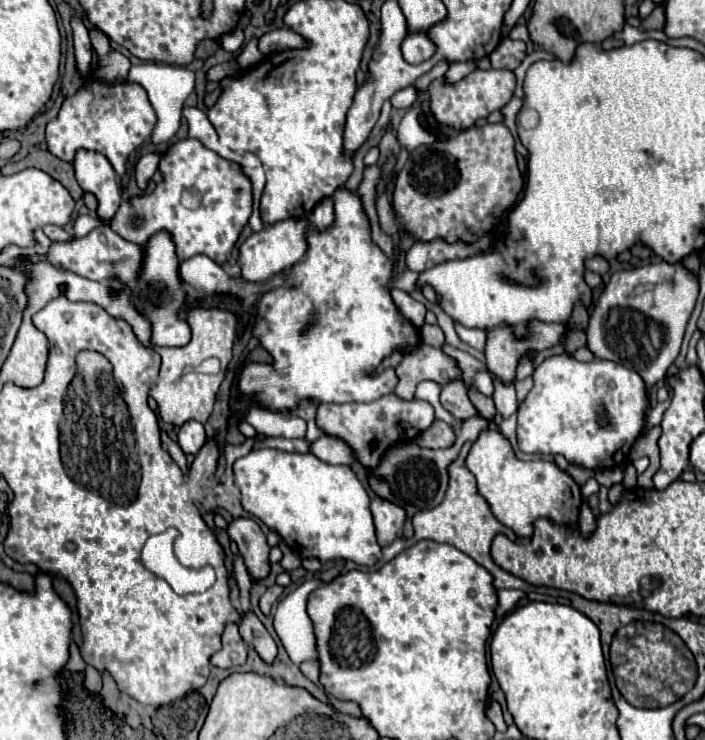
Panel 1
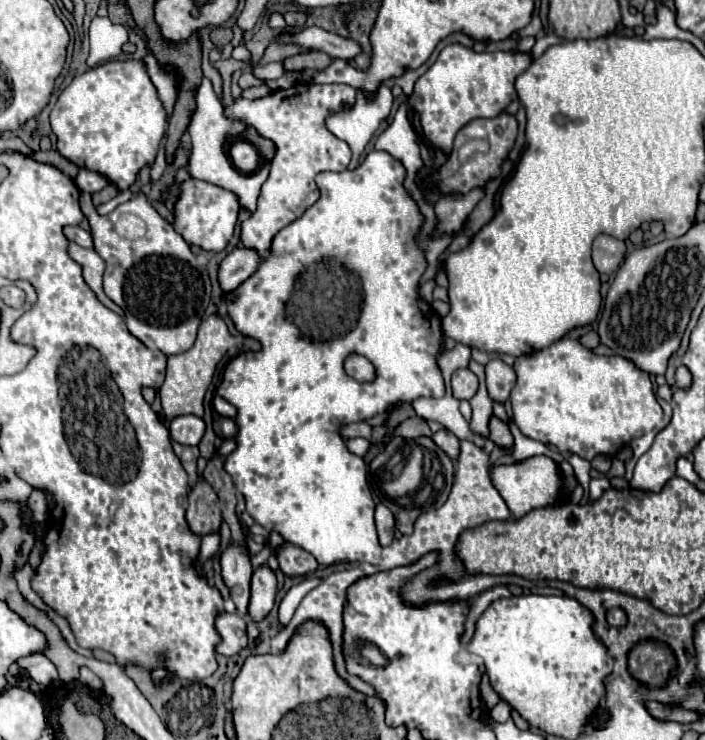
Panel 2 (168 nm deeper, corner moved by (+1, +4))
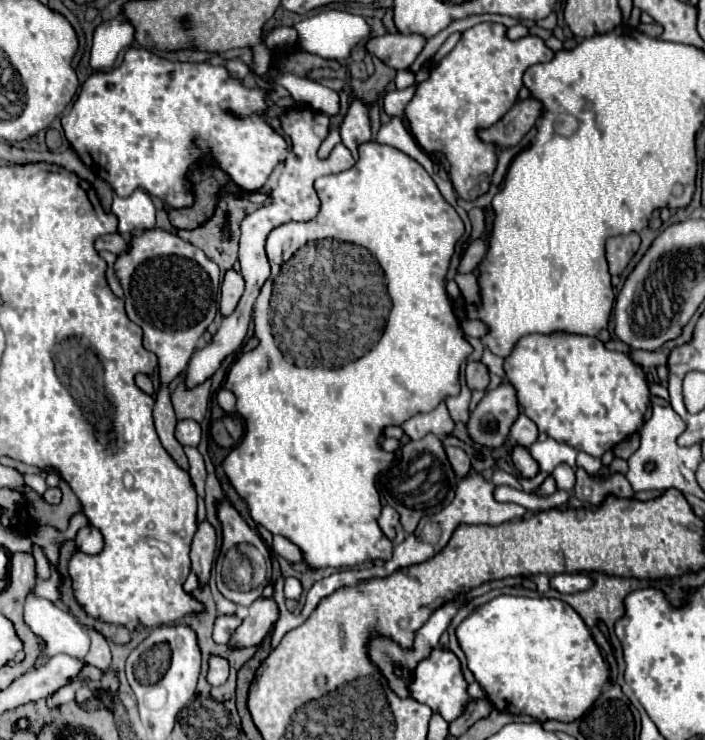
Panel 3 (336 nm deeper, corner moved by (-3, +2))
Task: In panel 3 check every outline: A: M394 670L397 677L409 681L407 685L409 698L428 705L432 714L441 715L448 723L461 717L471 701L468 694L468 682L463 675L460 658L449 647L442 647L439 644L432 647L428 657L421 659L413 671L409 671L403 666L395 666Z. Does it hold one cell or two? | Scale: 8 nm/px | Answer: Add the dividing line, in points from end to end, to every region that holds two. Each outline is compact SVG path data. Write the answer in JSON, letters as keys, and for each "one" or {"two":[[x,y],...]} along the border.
{"A":"one"}

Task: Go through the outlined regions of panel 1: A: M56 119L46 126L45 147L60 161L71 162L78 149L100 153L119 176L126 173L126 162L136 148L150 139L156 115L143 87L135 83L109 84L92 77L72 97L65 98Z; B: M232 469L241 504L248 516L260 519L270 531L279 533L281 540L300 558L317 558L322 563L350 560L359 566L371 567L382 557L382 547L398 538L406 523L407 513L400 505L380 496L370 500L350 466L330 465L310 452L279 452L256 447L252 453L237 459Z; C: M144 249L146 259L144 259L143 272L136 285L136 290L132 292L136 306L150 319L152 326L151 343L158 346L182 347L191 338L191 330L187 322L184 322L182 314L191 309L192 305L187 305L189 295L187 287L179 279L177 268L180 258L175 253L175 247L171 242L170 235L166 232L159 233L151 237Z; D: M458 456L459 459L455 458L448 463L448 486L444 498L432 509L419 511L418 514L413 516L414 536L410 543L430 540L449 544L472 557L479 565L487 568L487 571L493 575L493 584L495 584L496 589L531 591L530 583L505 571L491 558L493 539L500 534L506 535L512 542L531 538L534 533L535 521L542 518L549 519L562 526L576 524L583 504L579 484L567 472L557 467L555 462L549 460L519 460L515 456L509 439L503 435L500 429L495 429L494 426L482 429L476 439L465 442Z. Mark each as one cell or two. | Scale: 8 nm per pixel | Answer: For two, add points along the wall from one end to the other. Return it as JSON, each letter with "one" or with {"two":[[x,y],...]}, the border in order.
{"A":"one","B":{"two":[[370,500],[369,509],[373,520],[376,541],[381,547]]},"C":"one","D":{"two":[[472,441],[463,465],[474,477],[475,490],[490,512],[519,540]]}}

